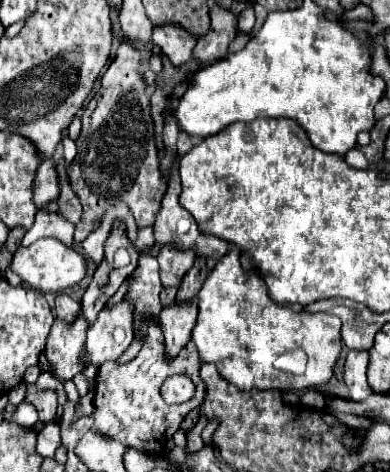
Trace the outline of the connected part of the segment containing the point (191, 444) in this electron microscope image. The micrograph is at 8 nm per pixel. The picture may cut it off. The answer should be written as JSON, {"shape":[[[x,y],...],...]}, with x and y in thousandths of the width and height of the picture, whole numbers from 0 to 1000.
{"shape":[[[515,881],[503,898],[503,903],[490,909],[487,917],[479,922],[474,958],[490,960],[513,953],[523,945],[521,930],[515,926],[518,911],[528,903],[533,890],[526,881]]]}

